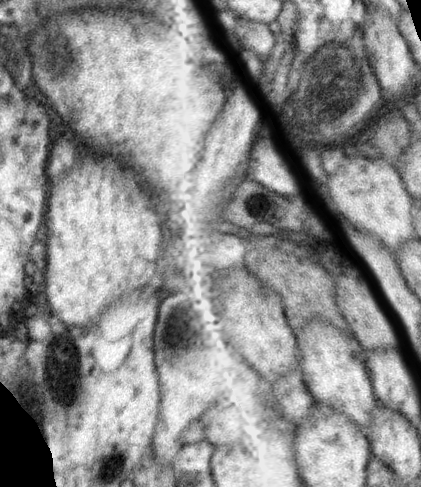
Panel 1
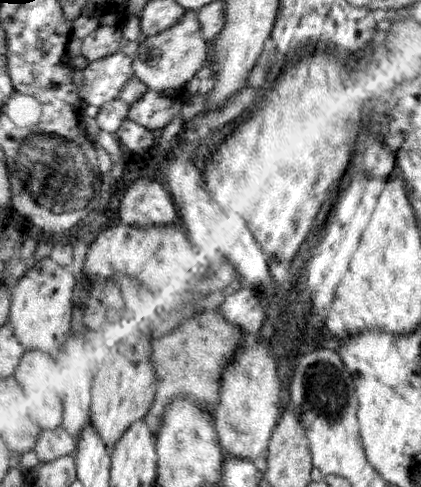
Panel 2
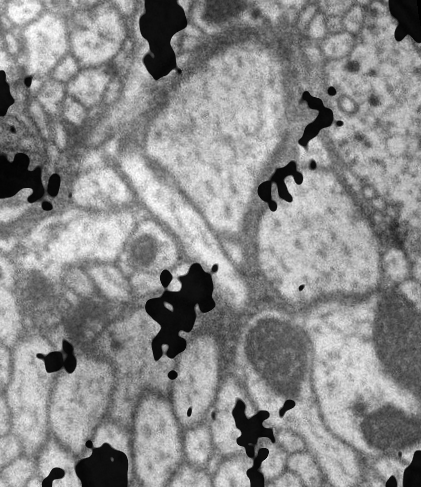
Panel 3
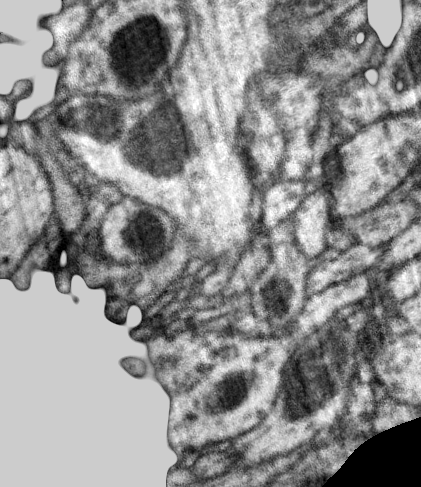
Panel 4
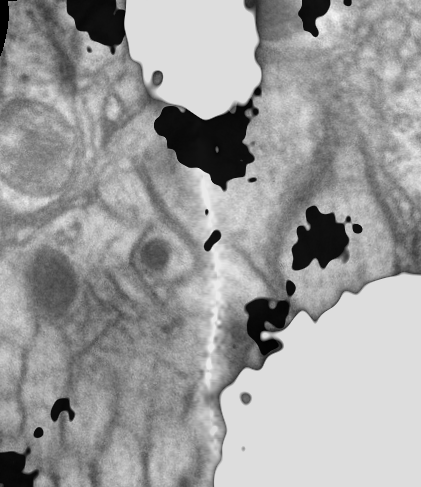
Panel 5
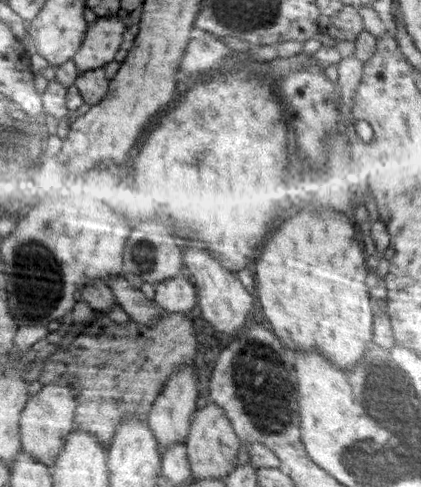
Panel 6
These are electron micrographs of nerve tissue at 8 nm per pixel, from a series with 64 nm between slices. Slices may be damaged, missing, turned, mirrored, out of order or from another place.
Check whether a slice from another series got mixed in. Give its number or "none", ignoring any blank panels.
4

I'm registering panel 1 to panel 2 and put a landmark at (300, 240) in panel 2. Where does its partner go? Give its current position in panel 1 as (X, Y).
(157, 185)

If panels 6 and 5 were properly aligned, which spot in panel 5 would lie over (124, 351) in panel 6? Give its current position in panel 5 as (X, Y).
(143, 353)

